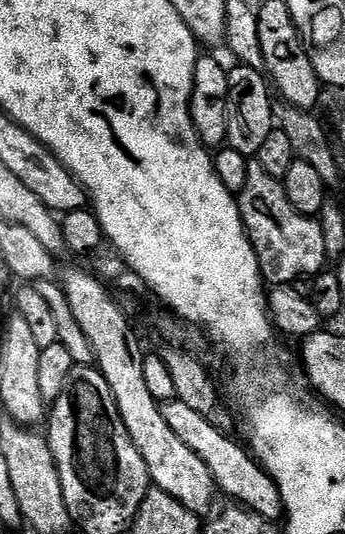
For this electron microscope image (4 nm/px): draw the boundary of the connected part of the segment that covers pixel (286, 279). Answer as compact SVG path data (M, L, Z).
M250 163L247 170L247 186L237 196L237 205L241 211L241 221L245 223L245 233L249 236L251 246L257 255L259 270L262 281L269 286L289 286L300 278L312 278L326 267L325 247L323 246L323 230L320 219L312 216L304 216L291 202L285 193L285 186L282 181L271 178L267 170L257 163Z

